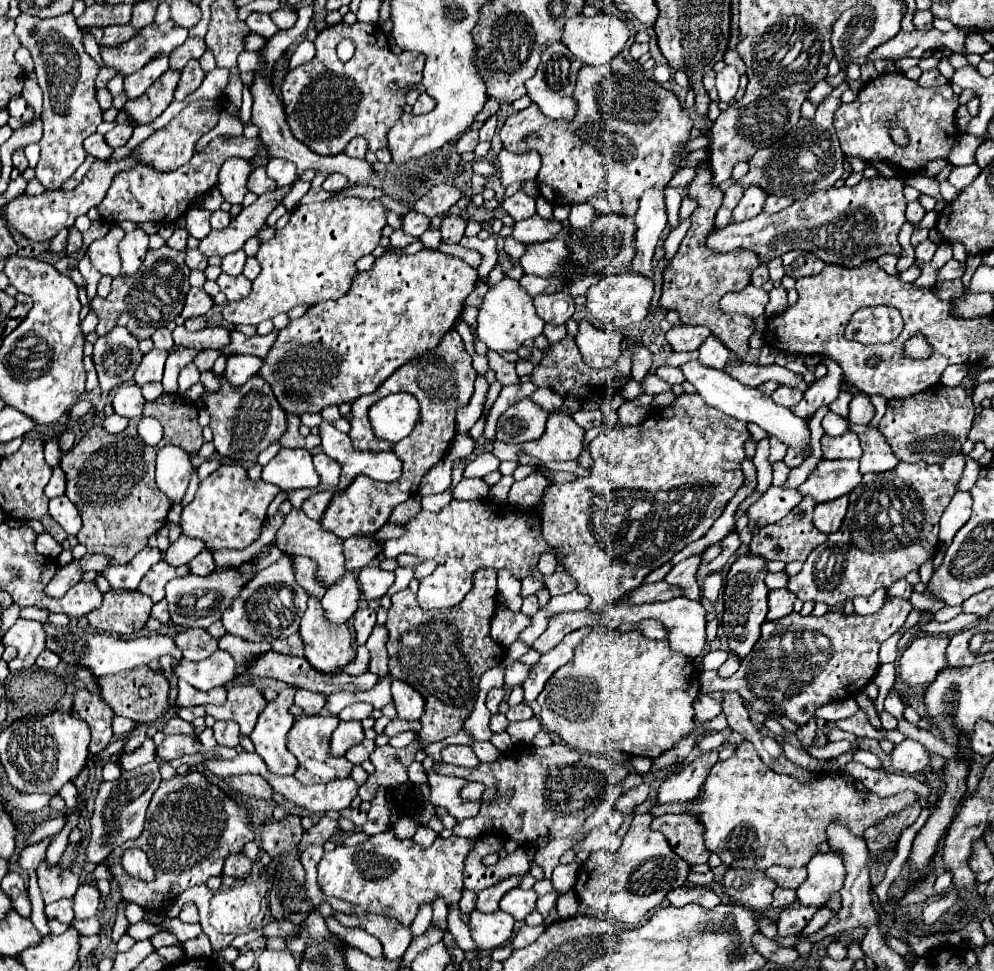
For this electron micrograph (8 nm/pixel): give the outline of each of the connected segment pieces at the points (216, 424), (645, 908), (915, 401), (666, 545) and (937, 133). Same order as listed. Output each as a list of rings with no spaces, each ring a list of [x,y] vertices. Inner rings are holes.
[[[217,376],[221,380],[221,390],[217,394],[209,394],[205,398],[205,406],[211,414],[211,422],[209,422],[209,428],[213,430],[213,444],[215,444],[215,450],[219,456],[223,458],[229,458],[229,460],[235,460],[235,462],[257,462],[257,456],[261,450],[265,450],[269,444],[273,442],[279,442],[279,438],[285,434],[287,430],[287,418],[285,418],[285,412],[279,408],[279,402],[275,400],[269,384],[259,378],[259,376],[253,376],[249,382],[245,382],[245,386],[241,388],[233,388],[227,384],[227,380],[223,380],[221,376]]]
[[[651,814],[635,816],[621,848],[615,854],[589,854],[573,886],[581,902],[585,902],[589,908],[613,916],[623,924],[639,924],[645,914],[657,908],[671,890],[685,884],[689,876],[689,864],[671,850],[667,838],[661,832],[651,830],[651,820]]]
[[[965,378],[961,386],[937,386],[935,390],[927,390],[909,398],[889,400],[887,412],[879,422],[879,430],[885,436],[887,444],[891,444],[893,452],[903,462],[919,462],[925,454],[933,454],[945,458],[949,454],[959,454],[961,444],[967,440],[971,430],[971,420],[975,416],[975,406],[967,388],[973,388],[975,382]]]
[[[683,394],[683,396],[677,396],[671,406],[651,412],[649,418],[645,422],[641,422],[639,426],[627,426],[627,428],[617,426],[613,430],[601,432],[591,442],[591,456],[593,456],[593,466],[589,470],[591,474],[587,478],[577,478],[575,482],[551,484],[545,490],[543,514],[541,514],[541,518],[543,518],[543,538],[551,546],[555,546],[555,548],[559,548],[559,550],[565,552],[565,560],[561,562],[561,568],[565,568],[565,570],[571,572],[571,576],[577,580],[577,590],[581,594],[591,596],[589,610],[601,612],[607,604],[613,604],[617,598],[621,598],[629,590],[637,588],[651,570],[663,566],[665,562],[669,562],[673,558],[673,554],[677,554],[687,544],[691,544],[691,542],[695,542],[695,540],[699,540],[699,538],[703,538],[707,534],[707,530],[721,516],[721,512],[727,506],[727,502],[733,498],[733,494],[737,492],[737,488],[742,486],[744,482],[741,462],[746,457],[744,443],[749,436],[746,423],[734,418],[727,418],[727,414],[715,410],[713,406],[707,406],[699,394]]]
[[[903,72],[879,74],[865,84],[851,104],[841,104],[835,112],[835,130],[845,154],[861,160],[887,160],[901,170],[913,174],[935,158],[947,158],[955,144],[955,110],[959,100],[951,86],[921,88],[915,80],[909,80]],[[891,128],[903,128],[909,132],[909,146],[901,148],[889,138]]]

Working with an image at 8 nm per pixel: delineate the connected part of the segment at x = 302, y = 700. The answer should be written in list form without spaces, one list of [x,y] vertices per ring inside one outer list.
[[[297,690],[295,704],[303,708],[303,714],[315,716],[315,714],[321,714],[321,710],[325,706],[325,698],[323,698],[323,694],[315,694],[309,690]]]

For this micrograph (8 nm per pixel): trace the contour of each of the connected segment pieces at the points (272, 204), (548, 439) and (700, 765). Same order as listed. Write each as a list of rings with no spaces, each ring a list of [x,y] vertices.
[[[277,186],[273,192],[267,192],[257,198],[255,204],[243,208],[237,218],[231,220],[225,230],[211,230],[205,238],[199,240],[199,250],[209,256],[225,256],[243,248],[245,240],[257,236],[265,226],[267,216],[279,206],[279,202],[289,194],[291,186]]]
[[[551,412],[545,434],[539,440],[527,444],[509,445],[495,440],[493,454],[502,461],[517,458],[519,452],[527,452],[543,462],[551,460],[577,460],[583,450],[585,430],[575,424],[567,412]]]
[[[717,750],[701,754],[691,764],[687,764],[679,772],[675,772],[671,778],[667,778],[659,788],[659,804],[685,802],[685,800],[695,798],[707,778],[707,774],[719,760],[717,754],[719,754]]]

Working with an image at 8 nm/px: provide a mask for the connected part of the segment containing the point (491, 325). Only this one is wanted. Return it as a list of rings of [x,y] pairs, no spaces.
[[[505,276],[495,286],[487,288],[477,316],[477,334],[479,338],[495,352],[511,350],[515,352],[527,338],[535,338],[543,332],[543,320],[537,316],[531,296],[519,286],[519,280]]]

